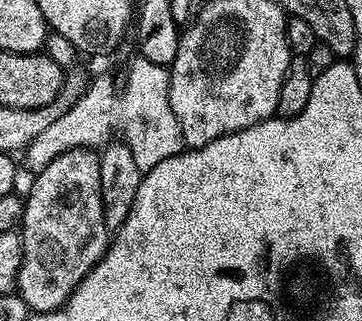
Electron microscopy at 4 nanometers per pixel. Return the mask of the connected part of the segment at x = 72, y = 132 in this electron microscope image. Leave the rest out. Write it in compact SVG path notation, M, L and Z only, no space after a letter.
M135 58L128 66L120 92L111 76L92 79L78 104L64 110L57 118L57 122L52 122L45 130L41 130L41 134L37 134L37 138L33 138L31 145L25 149L27 164L32 168L32 173L37 174L45 166L49 166L53 158L80 147L79 112L83 115L82 143L86 147L98 149L112 139L111 132L120 132L123 135L120 136L122 143L129 146L137 166L144 173L153 170L153 166L158 166L160 162L165 162L165 158L173 158L177 153L184 151L181 126L169 102L170 81L168 65L149 62L142 58Z

